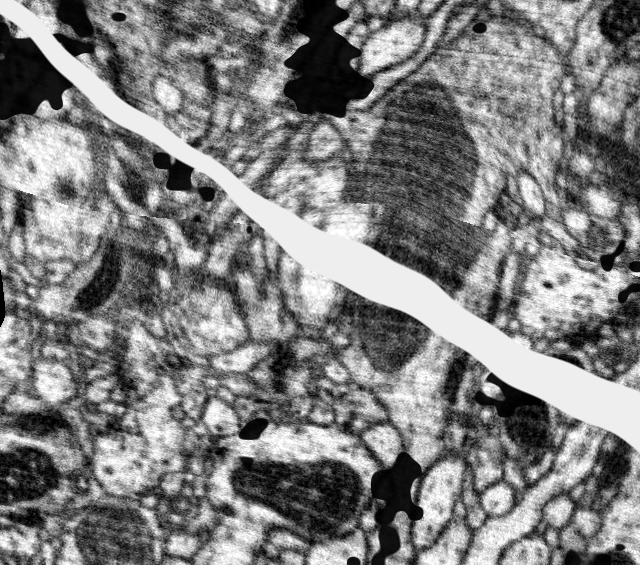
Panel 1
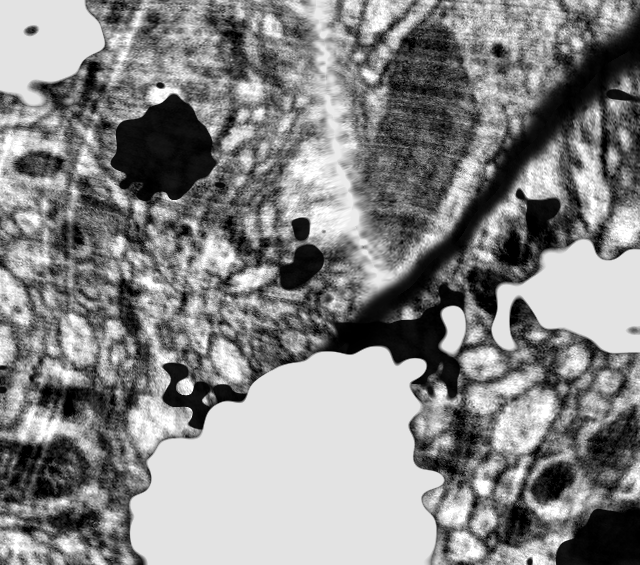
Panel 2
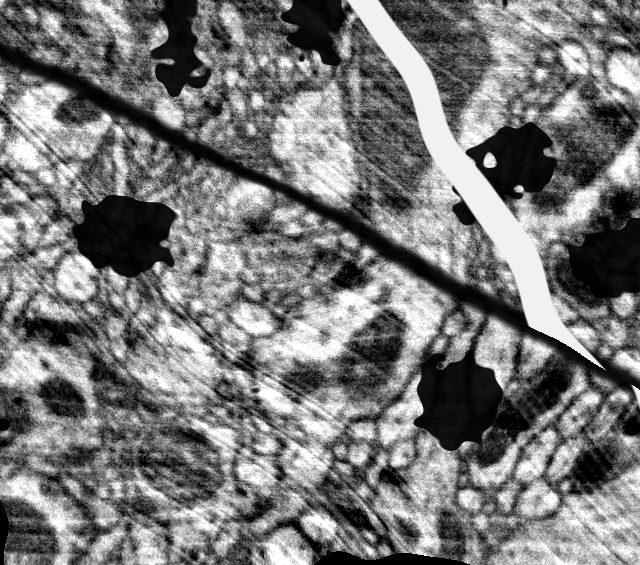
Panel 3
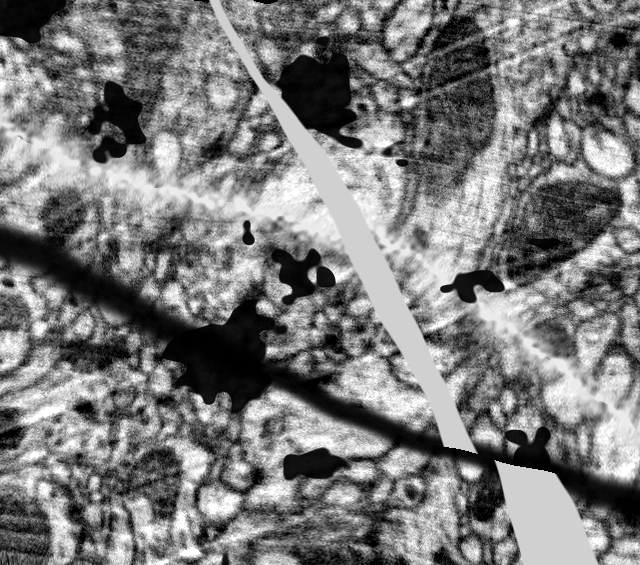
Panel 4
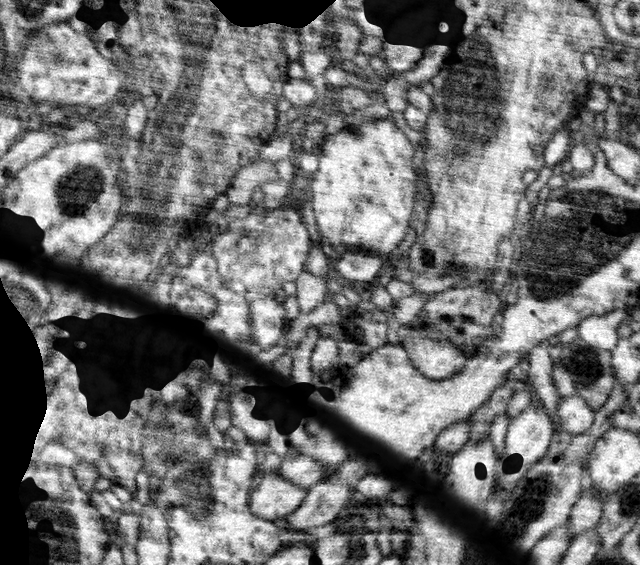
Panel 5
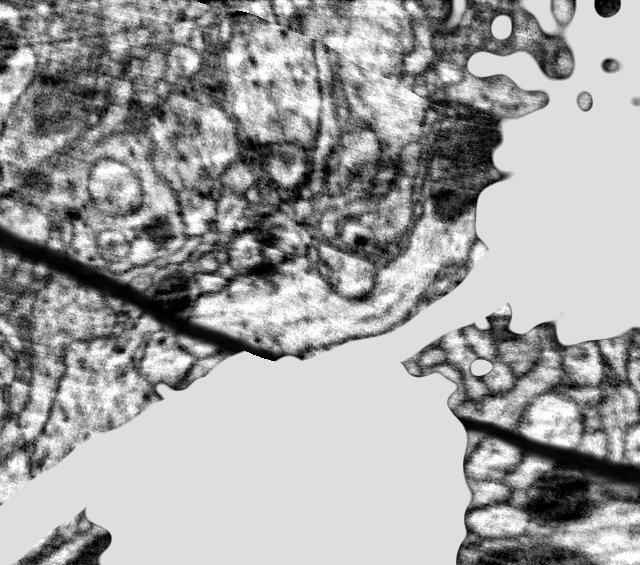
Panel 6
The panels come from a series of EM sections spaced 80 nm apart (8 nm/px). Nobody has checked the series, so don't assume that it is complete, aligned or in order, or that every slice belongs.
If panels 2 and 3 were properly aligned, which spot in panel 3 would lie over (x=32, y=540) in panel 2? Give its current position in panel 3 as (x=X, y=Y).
(x=50, y=486)

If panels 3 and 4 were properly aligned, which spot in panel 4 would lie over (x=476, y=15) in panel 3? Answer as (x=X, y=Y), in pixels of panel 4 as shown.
(x=496, y=81)

